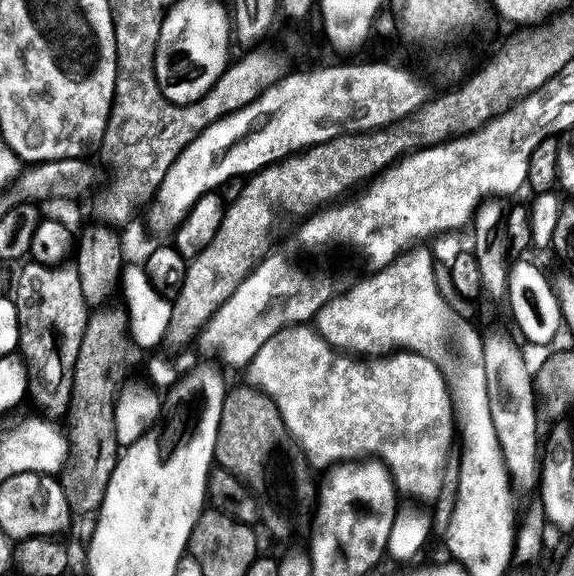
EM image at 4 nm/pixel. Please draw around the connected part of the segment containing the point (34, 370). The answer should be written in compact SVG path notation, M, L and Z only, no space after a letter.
M35 262L25 265L18 280L16 303L19 310L20 355L29 368L29 391L33 393L34 404L43 417L58 422L70 410L70 395L74 389L76 358L80 358L80 342L84 342L84 330L88 326L92 312L86 306L84 290L80 290L80 274L77 267L50 267Z

